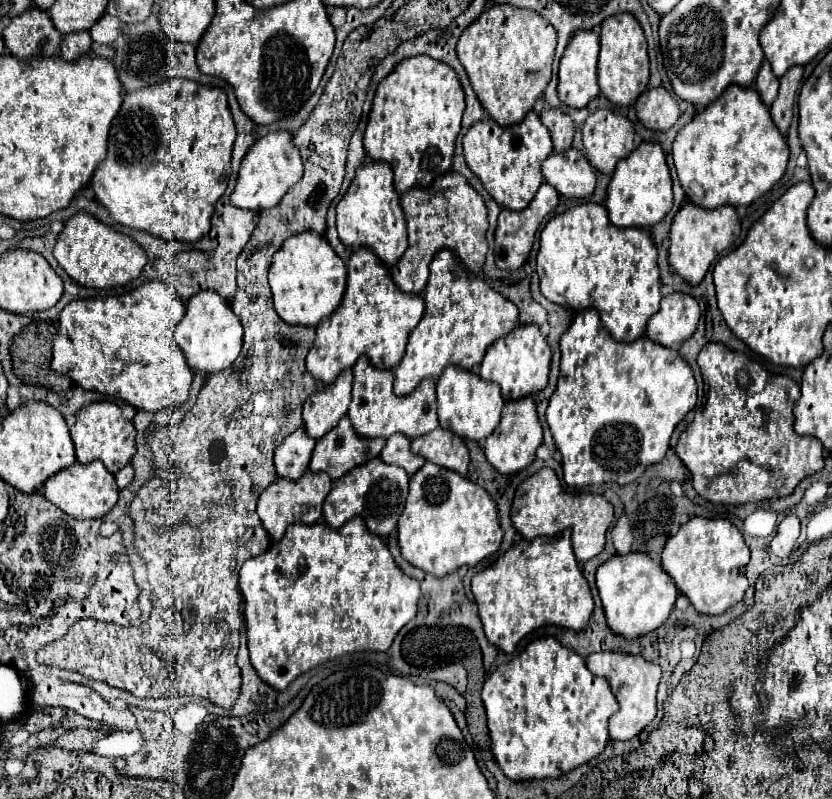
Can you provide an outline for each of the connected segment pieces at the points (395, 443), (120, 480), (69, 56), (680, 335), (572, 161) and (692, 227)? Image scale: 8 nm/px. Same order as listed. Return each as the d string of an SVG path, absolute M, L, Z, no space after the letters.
M394 434L386 440L386 446L380 454L380 458L388 464L398 464L402 466L408 476L412 476L416 470L420 470L420 466L426 462L422 456L412 454L410 450L410 438L404 434Z
M126 464L122 470L118 470L116 474L114 474L114 478L116 478L116 484L118 484L118 488L122 490L122 488L126 488L128 484L130 484L130 480L132 480L132 476L134 476L134 468L130 466L130 464Z
M78 30L78 32L66 34L62 38L60 56L66 58L66 60L76 60L76 58L90 52L90 44L92 44L92 38L90 38L88 30Z
M674 292L662 298L660 310L648 320L646 334L650 340L674 348L694 334L698 320L700 320L698 302L688 294Z
M576 148L568 152L552 152L542 162L542 174L566 198L586 198L594 192L596 174L586 156Z
M692 202L684 204L672 220L670 228L670 266L676 274L680 274L690 284L700 284L706 276L710 264L716 260L718 254L728 250L736 238L740 236L740 220L734 206L720 206L720 208L700 208Z

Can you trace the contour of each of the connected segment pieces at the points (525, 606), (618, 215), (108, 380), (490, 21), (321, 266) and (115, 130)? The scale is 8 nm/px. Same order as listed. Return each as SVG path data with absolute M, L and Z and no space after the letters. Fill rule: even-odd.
M570 532L520 540L472 578L472 594L486 638L506 654L514 652L528 632L544 624L582 630L594 610L590 586L572 552Z
M642 142L628 158L616 164L612 180L608 184L606 208L612 224L616 224L618 228L650 228L670 212L672 178L658 142Z
M162 280L144 282L140 288L122 294L122 296L104 296L104 298L86 298L86 300L72 300L60 312L60 326L54 338L54 360L52 368L56 372L68 374L74 384L82 386L84 390L96 390L102 394L110 394L134 406L136 410L156 412L164 406L182 406L188 398L192 370L186 364L184 354L180 352L178 344L174 342L174 328L182 320L186 308L184 302L178 298L172 286L164 284Z
M496 4L486 10L462 32L456 46L478 100L500 126L518 124L532 110L550 80L554 50L554 26L538 12L512 4Z
M304 232L290 236L282 244L270 266L268 280L272 288L274 310L284 322L318 326L328 314L336 310L342 300L346 288L346 266L322 234Z
M180 78L140 88L124 96L122 108L110 126L108 156L94 170L90 186L114 222L166 240L194 242L208 232L214 206L226 190L234 140L234 118L222 88Z

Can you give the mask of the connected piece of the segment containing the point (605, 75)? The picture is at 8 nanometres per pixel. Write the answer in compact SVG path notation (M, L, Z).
M614 14L600 26L600 58L598 86L600 92L616 106L630 106L646 90L648 84L648 52L640 22L632 14Z

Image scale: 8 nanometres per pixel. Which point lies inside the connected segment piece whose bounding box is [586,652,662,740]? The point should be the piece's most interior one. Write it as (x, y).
(634, 681)

